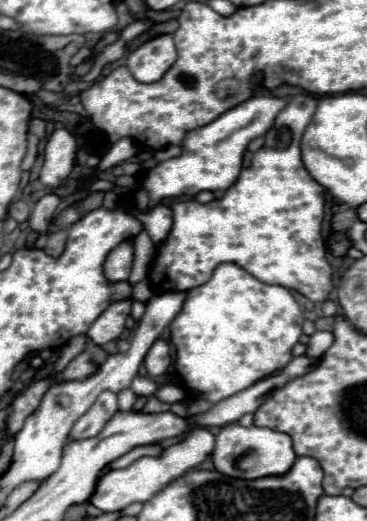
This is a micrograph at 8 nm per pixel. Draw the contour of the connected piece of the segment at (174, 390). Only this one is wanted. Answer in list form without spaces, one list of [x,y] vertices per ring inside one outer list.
[[[164,384],[160,386],[154,396],[160,400],[160,402],[166,402],[166,404],[174,404],[174,402],[180,402],[184,400],[184,390],[176,384]]]

